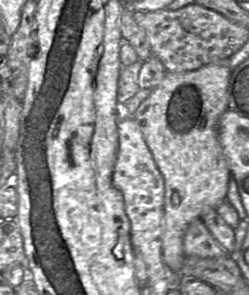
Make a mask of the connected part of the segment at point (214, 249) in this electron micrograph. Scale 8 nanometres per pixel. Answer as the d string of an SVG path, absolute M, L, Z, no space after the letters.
M201 218L194 220L183 238L185 256L218 258L229 254L212 236Z

